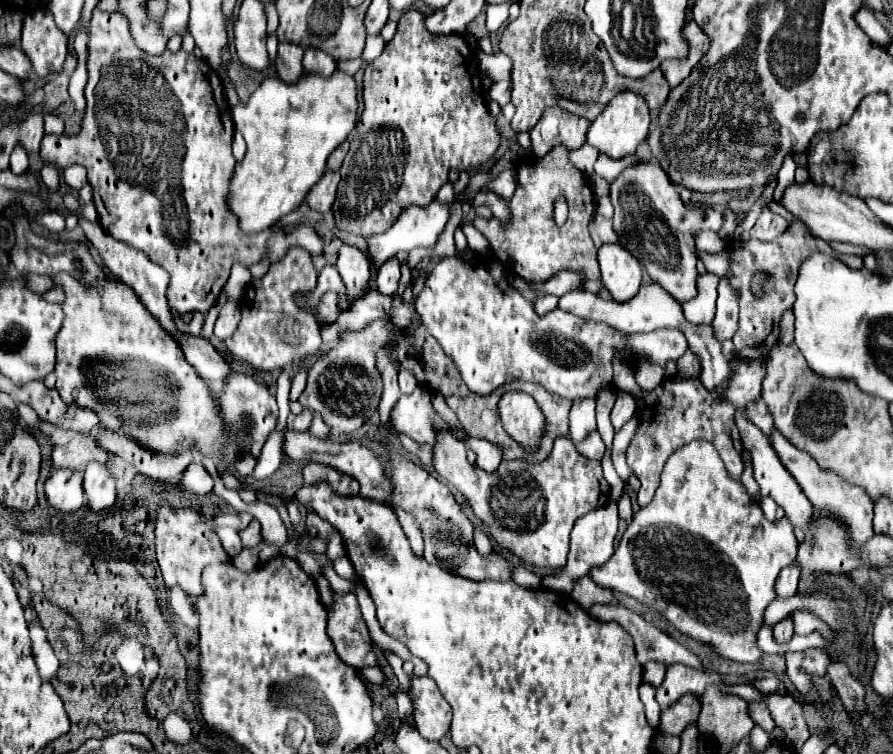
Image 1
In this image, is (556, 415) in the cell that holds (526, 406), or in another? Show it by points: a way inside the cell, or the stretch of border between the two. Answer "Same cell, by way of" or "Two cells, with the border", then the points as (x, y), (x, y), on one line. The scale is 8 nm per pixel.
Two cells, with the border (528, 457), (538, 452), (543, 438), (546, 436), (547, 427), (546, 416), (541, 408), (539, 408), (537, 401), (531, 396)

